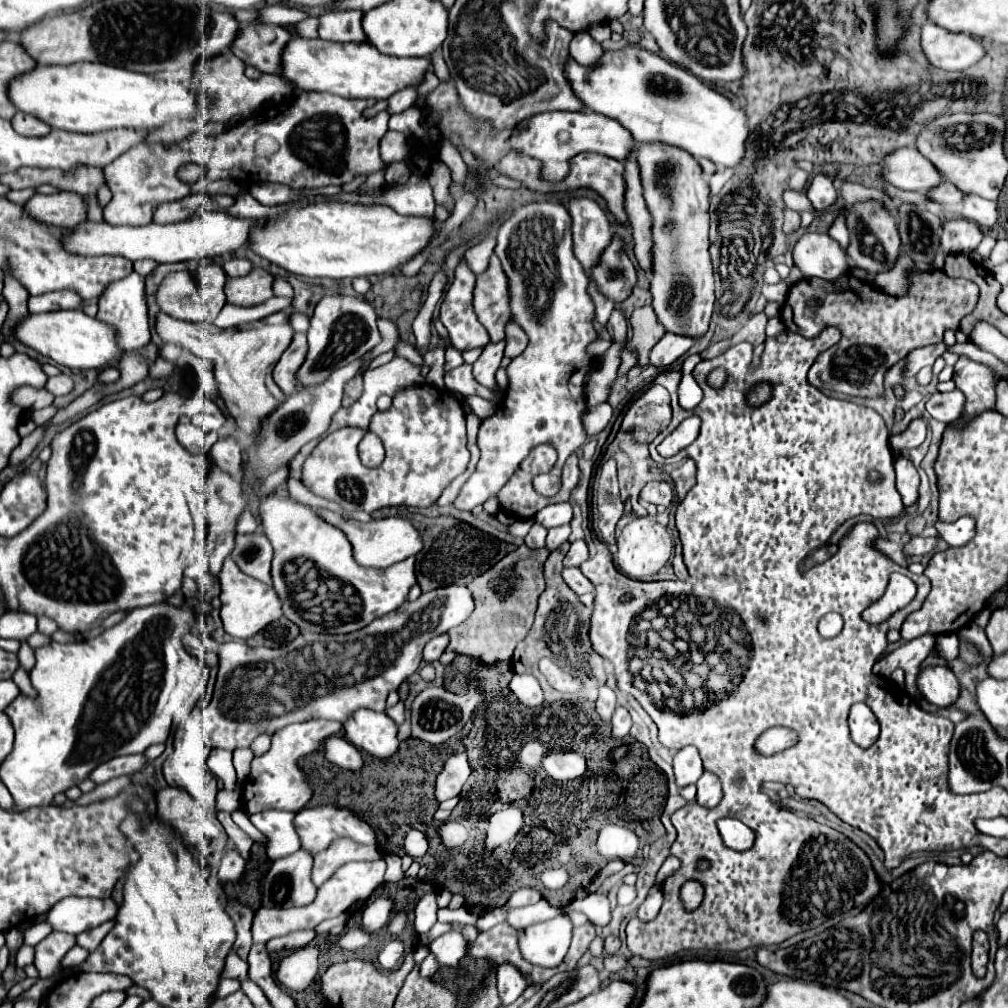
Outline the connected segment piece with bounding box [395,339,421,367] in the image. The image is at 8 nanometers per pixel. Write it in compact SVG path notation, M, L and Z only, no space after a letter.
M401 339L395 343L395 355L401 355L401 357L409 359L413 365L421 367L421 355L419 355L419 351L413 345L409 345L409 343L401 341Z

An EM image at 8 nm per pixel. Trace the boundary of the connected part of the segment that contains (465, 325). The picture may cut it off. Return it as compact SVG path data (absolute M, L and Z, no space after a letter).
M465 261L455 271L455 279L449 285L441 303L441 323L449 331L451 345L457 351L485 347L491 339L487 329L477 321L473 313L473 287L475 275L467 269Z

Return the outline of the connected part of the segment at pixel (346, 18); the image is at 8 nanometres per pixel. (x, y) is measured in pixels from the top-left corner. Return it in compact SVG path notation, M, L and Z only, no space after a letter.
M327 11L319 19L319 37L327 41L365 41L363 11Z

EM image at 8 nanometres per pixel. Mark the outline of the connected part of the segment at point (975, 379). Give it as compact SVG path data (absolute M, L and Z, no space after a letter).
M961 355L959 361L955 363L953 379L955 379L957 389L961 389L967 397L963 419L957 419L955 421L957 425L961 425L963 421L979 415L983 411L995 409L997 397L995 387L1001 379L995 369L991 369L989 365L971 361L969 357Z

